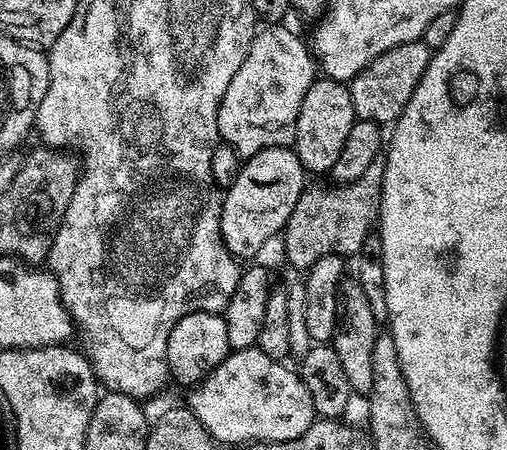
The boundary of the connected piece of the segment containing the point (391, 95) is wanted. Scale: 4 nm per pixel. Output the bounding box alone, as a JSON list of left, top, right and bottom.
[349,40,431,126]

